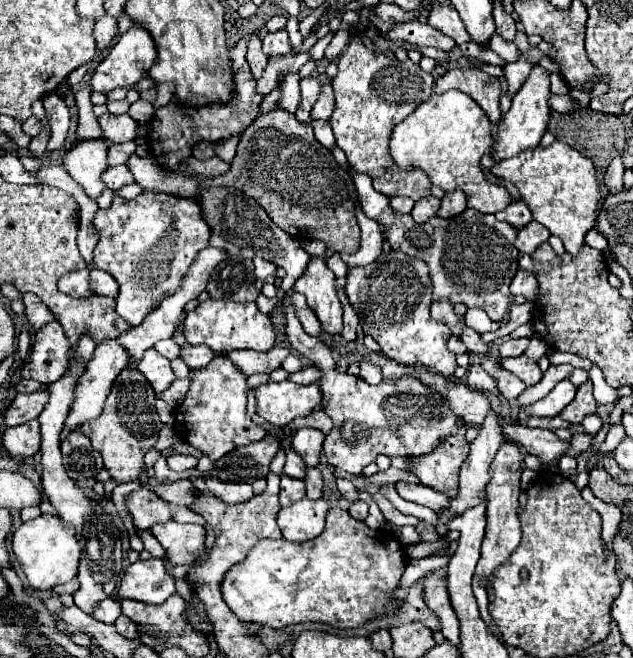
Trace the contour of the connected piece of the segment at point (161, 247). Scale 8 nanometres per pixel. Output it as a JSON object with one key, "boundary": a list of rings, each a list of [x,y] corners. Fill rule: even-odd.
{"boundary":[[[142,191],[132,201],[114,197],[114,203],[108,211],[98,209],[94,217],[94,227],[100,235],[100,241],[94,249],[94,265],[118,279],[120,293],[116,297],[116,311],[134,327],[142,323],[148,311],[152,311],[152,307],[156,307],[160,299],[164,299],[164,295],[172,295],[172,291],[176,291],[182,275],[190,269],[200,249],[208,247],[210,241],[210,229],[200,217],[200,205],[194,199],[150,191]]]}

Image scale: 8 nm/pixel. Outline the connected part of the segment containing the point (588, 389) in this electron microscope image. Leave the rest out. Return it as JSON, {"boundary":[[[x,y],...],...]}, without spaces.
{"boundary":[[[586,381],[578,387],[578,393],[574,397],[574,401],[560,413],[560,417],[564,421],[570,421],[572,425],[580,425],[582,419],[590,413],[596,413],[596,401],[592,397],[592,381]]]}

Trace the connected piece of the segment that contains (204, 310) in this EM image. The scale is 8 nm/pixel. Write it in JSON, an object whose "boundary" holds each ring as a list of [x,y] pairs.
{"boundary":[[[206,299],[184,319],[184,337],[190,345],[208,345],[214,353],[232,349],[268,351],[274,347],[276,331],[268,315],[258,311],[256,303],[236,303],[222,299]]]}

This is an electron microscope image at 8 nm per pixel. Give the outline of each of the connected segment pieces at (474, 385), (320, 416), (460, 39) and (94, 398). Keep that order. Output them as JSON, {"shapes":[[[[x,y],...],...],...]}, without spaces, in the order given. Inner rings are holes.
{"shapes":[[[[470,365],[468,375],[466,375],[466,385],[474,391],[488,391],[490,397],[500,397],[496,379],[488,375],[480,365]]],[[[316,409],[312,411],[310,415],[306,417],[296,417],[292,423],[290,423],[290,429],[300,429],[300,427],[314,427],[322,433],[328,433],[332,429],[332,419],[328,419],[328,415],[324,415],[324,411]]],[[[434,5],[432,11],[430,11],[430,17],[428,17],[428,23],[434,29],[442,31],[444,35],[452,37],[458,45],[466,43],[466,41],[474,41],[470,37],[470,33],[466,31],[466,27],[464,27],[464,23],[462,23],[462,19],[460,19],[460,15],[458,15],[458,11],[454,7]]],[[[106,339],[96,347],[96,355],[92,355],[92,367],[88,367],[88,371],[84,373],[84,379],[80,379],[80,387],[76,389],[76,403],[72,403],[72,415],[68,415],[64,427],[74,429],[76,425],[94,419],[96,415],[100,415],[102,407],[104,407],[104,399],[116,379],[116,375],[128,367],[132,363],[132,357],[128,353],[128,349],[118,341],[118,339]]]]}

